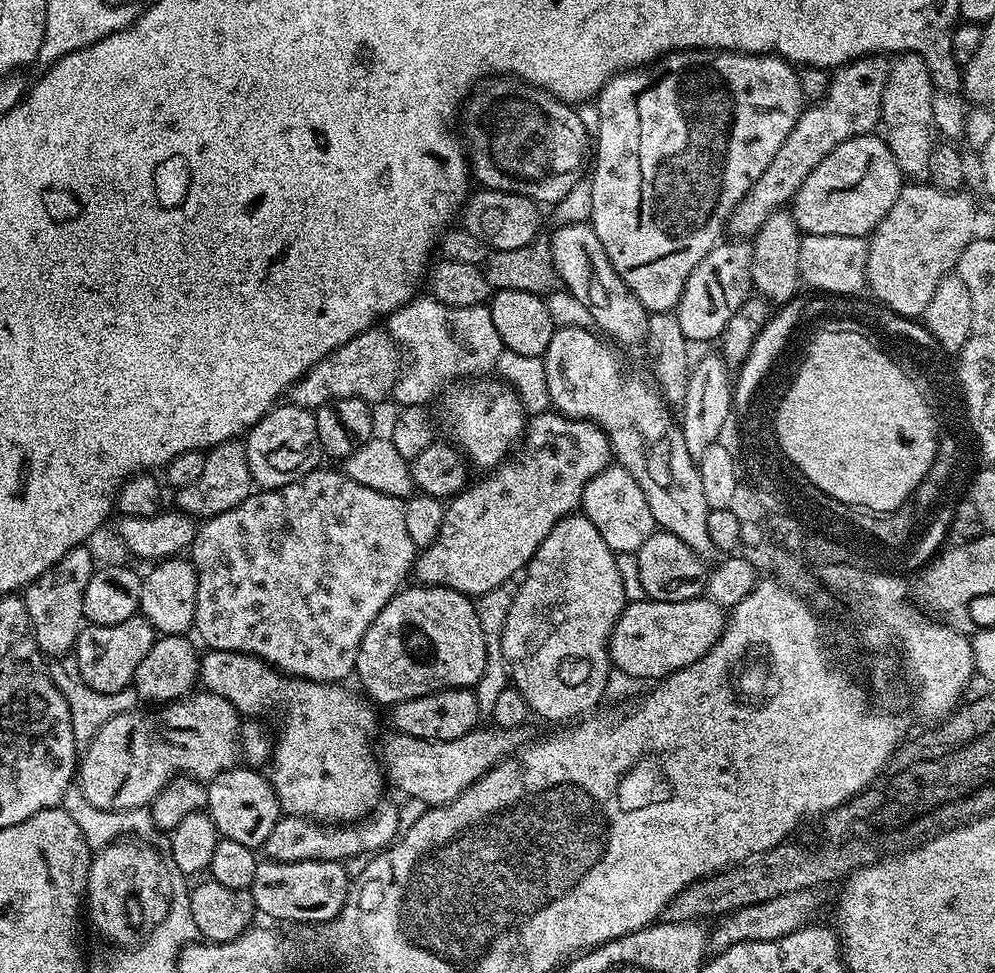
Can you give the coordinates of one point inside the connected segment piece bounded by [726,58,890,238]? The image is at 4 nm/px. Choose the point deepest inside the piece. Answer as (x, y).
(851, 107)

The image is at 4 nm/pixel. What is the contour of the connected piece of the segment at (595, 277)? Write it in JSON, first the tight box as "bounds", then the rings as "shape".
{"bounds":[550,223,650,344],"shape":[[[591,223],[561,224],[555,230],[557,232],[550,236],[550,243],[559,283],[567,292],[574,294],[586,310],[590,310],[590,318],[594,318],[596,328],[605,337],[613,341],[621,340],[624,344],[636,344],[640,339],[643,341],[650,327],[650,313],[626,286],[618,270],[614,270]]]}

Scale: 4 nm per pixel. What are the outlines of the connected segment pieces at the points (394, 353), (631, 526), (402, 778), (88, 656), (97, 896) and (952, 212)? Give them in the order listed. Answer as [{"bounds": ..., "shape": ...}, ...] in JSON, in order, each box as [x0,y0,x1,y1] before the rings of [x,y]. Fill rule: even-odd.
[{"bounds":[290,327,402,410],"shape":[[[383,327],[367,328],[362,334],[350,338],[322,362],[318,362],[290,389],[291,403],[300,408],[315,410],[330,400],[358,398],[370,406],[393,395],[396,377],[400,373],[402,355],[391,334]]]},{"bounds":[580,462,657,552],"shape":[[[615,462],[604,468],[597,476],[586,482],[580,495],[582,515],[602,534],[602,542],[610,546],[612,552],[636,552],[657,531],[654,514],[650,514],[650,502],[642,494],[642,486],[634,482],[634,474]]]},{"bounds":[382,727,525,806],"shape":[[[477,727],[462,738],[453,740],[423,740],[403,734],[391,734],[384,740],[382,767],[391,783],[393,780],[406,795],[421,800],[424,806],[449,804],[525,743],[525,733],[521,729],[484,727]]]},{"bounds":[74,614,158,696],"shape":[[[139,614],[126,618],[126,622],[118,622],[114,626],[98,626],[88,624],[81,627],[74,655],[81,670],[80,679],[84,685],[101,696],[116,696],[124,687],[131,685],[136,679],[138,665],[146,654],[150,654],[150,646],[158,639],[158,633],[145,616]]]},{"bounds":[86,838,169,950],"shape":[[[121,838],[119,840],[113,840],[111,844],[106,845],[106,847],[99,849],[93,855],[92,865],[90,866],[90,870],[88,871],[88,890],[86,893],[86,916],[92,919],[92,924],[97,928],[98,931],[101,932],[102,935],[105,936],[106,939],[109,940],[112,944],[120,944],[121,949],[128,950],[133,946],[143,942],[145,938],[148,937],[149,934],[153,932],[161,924],[162,921],[166,918],[166,914],[168,913],[168,901],[169,897],[164,896],[164,892],[160,889],[160,856],[155,852],[154,849],[151,848],[148,844],[143,844],[142,841],[136,840],[140,838]]]},{"bounds":[867,182,977,318],"shape":[[[908,182],[900,189],[894,206],[890,206],[890,214],[882,218],[868,240],[868,279],[867,287],[872,288],[871,295],[880,304],[892,312],[909,318],[923,317],[926,305],[934,294],[938,282],[955,269],[960,260],[962,250],[974,238],[976,224],[975,214],[977,202],[967,196],[967,191],[943,192],[941,188],[933,188],[928,182]]]}]

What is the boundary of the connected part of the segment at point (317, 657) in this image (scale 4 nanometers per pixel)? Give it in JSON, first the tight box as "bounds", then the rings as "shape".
{"bounds":[190,467,418,684],"shape":[[[317,467],[316,471],[308,472],[302,478],[281,488],[253,491],[252,495],[246,498],[246,502],[234,506],[234,510],[226,510],[222,514],[212,516],[197,527],[196,536],[190,545],[190,559],[198,574],[198,602],[194,602],[194,632],[195,635],[200,635],[199,643],[204,643],[203,647],[213,652],[226,650],[257,656],[285,676],[300,676],[304,680],[323,684],[339,684],[347,681],[348,675],[351,677],[355,673],[358,650],[362,646],[366,630],[370,630],[370,622],[374,622],[382,606],[386,606],[386,602],[390,602],[390,598],[405,587],[404,579],[413,571],[418,549],[414,542],[410,542],[404,506],[399,499],[372,490],[369,486],[359,485],[343,471],[331,472],[324,467]]]}

